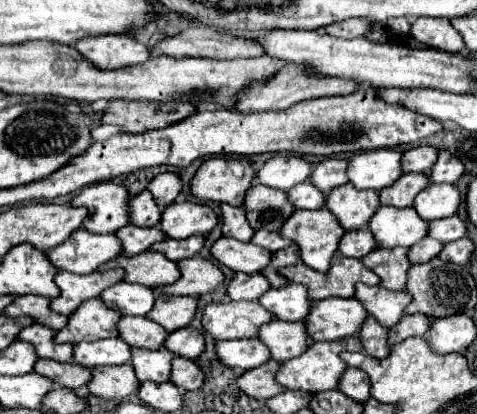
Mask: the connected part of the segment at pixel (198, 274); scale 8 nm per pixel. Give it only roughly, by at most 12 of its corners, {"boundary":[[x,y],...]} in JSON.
{"boundary":[[209,259],[177,263],[181,279],[155,289],[171,295],[203,295],[225,275]]}

